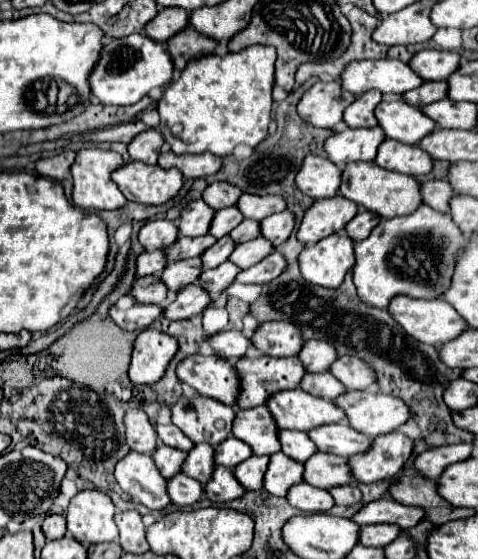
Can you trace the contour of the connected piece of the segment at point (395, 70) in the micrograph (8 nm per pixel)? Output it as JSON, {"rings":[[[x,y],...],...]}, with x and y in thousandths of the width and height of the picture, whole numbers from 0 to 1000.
{"rings":[[[833,106],[736,109],[711,141],[715,156],[741,170],[757,170],[774,159],[816,170],[845,170],[849,163],[862,163],[887,148],[887,141],[870,134],[858,116]]]}

